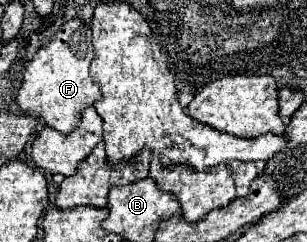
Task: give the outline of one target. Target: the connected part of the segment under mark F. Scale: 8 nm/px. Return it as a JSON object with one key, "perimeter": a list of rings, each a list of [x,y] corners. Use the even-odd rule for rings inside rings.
{"perimeter":[[[72,19],[52,37],[50,43],[38,49],[32,61],[28,61],[24,79],[18,91],[18,107],[26,113],[34,113],[46,121],[46,125],[60,133],[70,133],[78,127],[80,113],[86,105],[98,99],[98,83],[90,75],[92,61],[92,33],[90,25],[80,19]]]}

